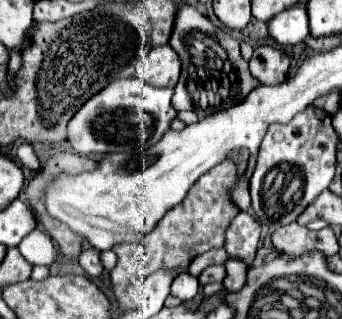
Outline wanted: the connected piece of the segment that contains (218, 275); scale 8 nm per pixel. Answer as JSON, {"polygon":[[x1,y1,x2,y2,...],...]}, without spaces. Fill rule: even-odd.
{"polygon":[[209,266,201,272,199,276,199,282,201,284,207,284,207,282,223,282,225,278,225,268,223,266]]}

